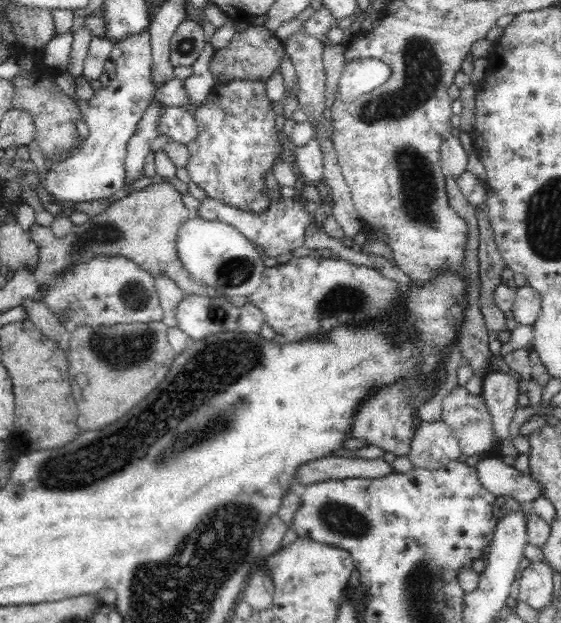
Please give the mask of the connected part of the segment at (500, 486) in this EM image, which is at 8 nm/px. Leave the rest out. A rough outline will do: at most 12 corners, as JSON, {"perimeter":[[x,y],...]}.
{"perimeter":[[482,458],[480,484],[504,500],[530,504],[542,496],[530,474],[504,460]]}

